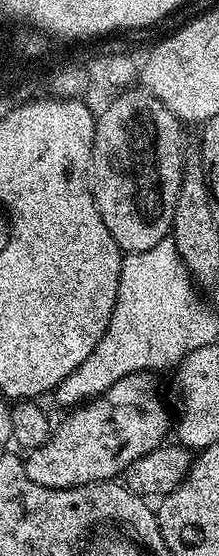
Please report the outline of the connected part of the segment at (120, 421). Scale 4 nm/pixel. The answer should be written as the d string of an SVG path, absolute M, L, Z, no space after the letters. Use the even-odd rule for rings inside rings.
M138 371L129 374L105 393L74 408L63 423L52 430L48 440L24 456L26 476L42 488L75 488L85 484L110 482L122 476L133 461L162 444L161 437L171 429L169 413L157 389L158 376L154 372Z

